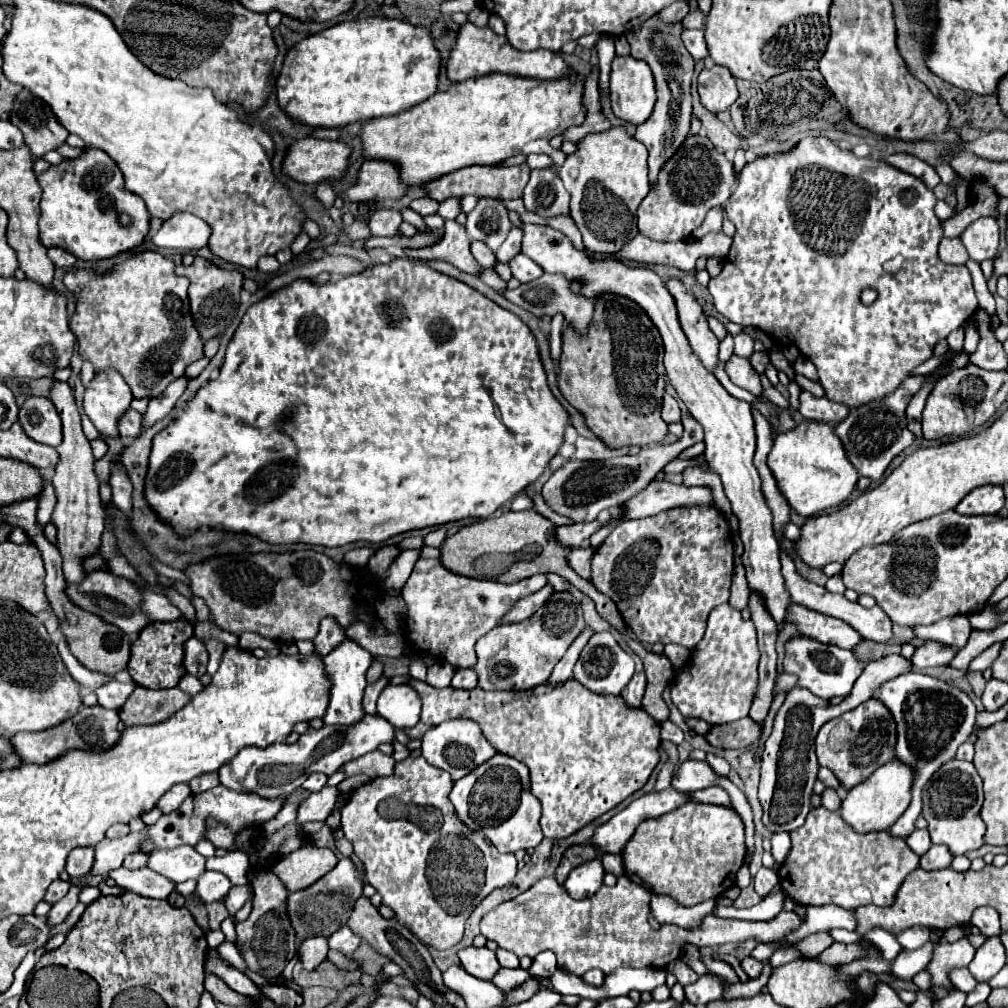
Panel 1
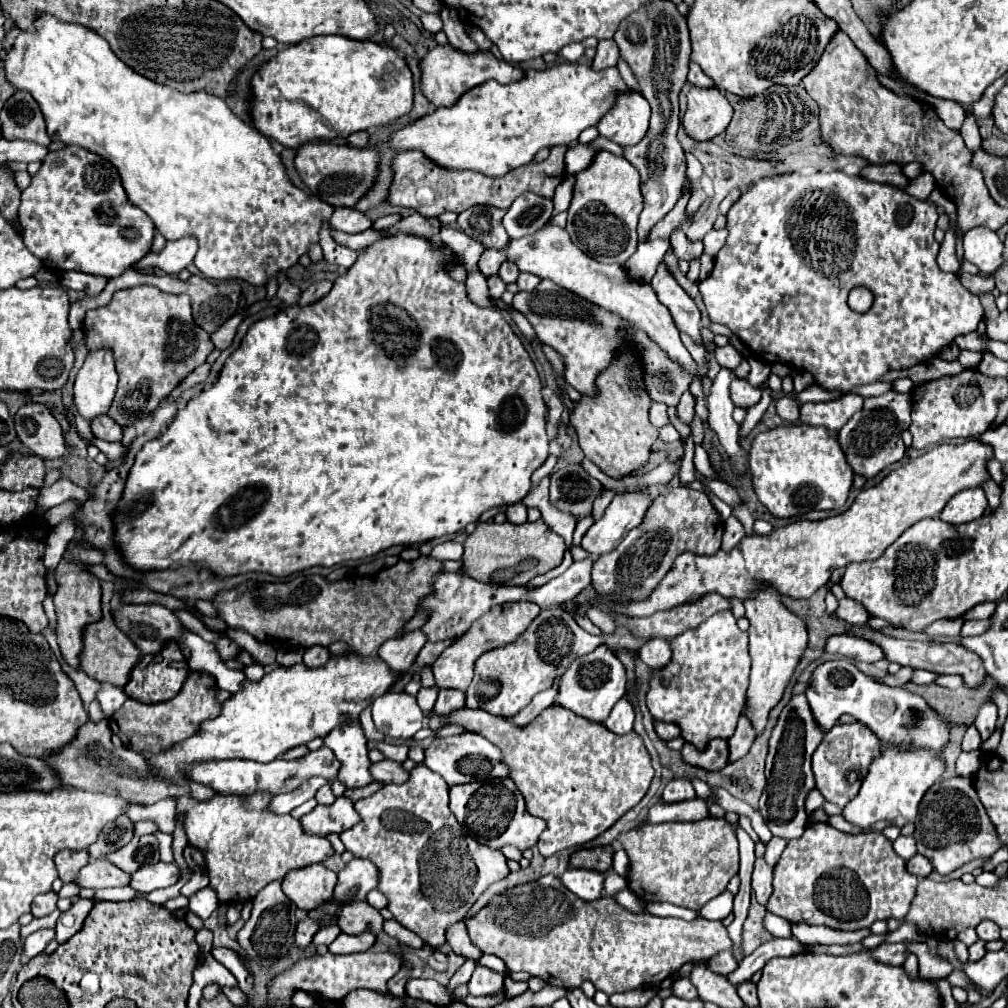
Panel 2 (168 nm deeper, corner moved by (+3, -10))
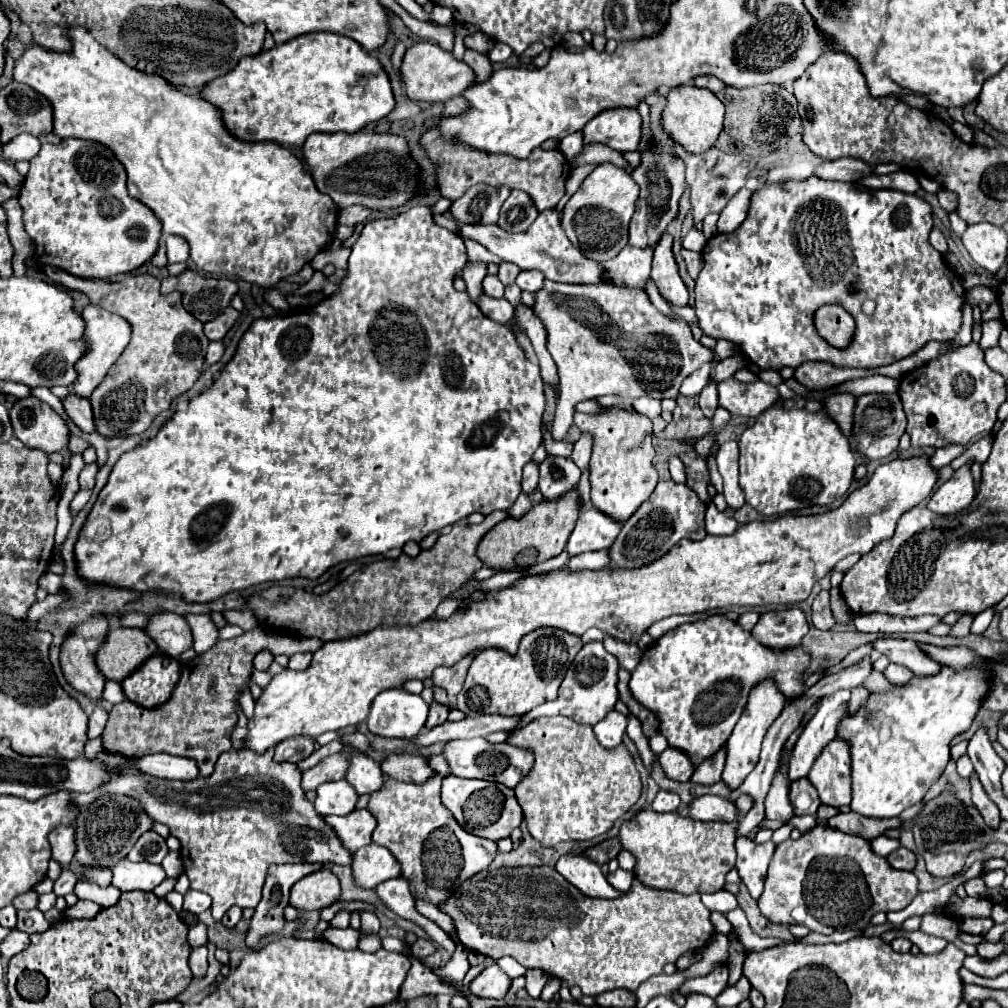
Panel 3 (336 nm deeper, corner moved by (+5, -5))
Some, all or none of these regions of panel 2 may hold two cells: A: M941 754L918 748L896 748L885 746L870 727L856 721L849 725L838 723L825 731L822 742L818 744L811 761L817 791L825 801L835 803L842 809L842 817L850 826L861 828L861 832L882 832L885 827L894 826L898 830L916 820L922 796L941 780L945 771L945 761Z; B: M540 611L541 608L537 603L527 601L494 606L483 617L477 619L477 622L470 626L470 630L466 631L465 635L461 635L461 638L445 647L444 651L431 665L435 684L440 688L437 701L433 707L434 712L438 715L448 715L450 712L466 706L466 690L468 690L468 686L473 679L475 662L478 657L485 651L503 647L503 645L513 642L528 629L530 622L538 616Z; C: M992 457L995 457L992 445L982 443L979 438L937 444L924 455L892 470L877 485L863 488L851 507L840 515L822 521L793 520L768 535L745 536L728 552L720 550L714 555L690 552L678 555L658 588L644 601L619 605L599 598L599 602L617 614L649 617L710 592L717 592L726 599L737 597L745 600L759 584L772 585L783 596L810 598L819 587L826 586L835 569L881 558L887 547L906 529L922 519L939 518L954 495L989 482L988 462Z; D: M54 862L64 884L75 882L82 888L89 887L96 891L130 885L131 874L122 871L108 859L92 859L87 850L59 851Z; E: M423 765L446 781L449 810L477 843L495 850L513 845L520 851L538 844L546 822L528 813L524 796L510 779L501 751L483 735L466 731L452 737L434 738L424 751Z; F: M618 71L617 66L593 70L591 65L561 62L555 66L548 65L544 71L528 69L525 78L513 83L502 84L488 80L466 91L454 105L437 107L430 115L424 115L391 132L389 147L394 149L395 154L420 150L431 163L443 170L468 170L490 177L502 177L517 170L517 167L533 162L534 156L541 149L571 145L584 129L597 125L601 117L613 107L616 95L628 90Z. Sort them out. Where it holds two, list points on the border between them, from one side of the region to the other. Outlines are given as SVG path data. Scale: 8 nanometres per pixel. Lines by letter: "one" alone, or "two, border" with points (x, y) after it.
A: two, border (883, 744), (880, 756), (869, 765), (858, 792), (842, 807)
B: two, border (440, 688), (458, 688), (465, 692)
C: one
D: two, border (91, 858), (80, 870), (75, 882)
E: two, border (508, 776), (483, 778), (471, 782), (453, 784), (449, 787)
F: one

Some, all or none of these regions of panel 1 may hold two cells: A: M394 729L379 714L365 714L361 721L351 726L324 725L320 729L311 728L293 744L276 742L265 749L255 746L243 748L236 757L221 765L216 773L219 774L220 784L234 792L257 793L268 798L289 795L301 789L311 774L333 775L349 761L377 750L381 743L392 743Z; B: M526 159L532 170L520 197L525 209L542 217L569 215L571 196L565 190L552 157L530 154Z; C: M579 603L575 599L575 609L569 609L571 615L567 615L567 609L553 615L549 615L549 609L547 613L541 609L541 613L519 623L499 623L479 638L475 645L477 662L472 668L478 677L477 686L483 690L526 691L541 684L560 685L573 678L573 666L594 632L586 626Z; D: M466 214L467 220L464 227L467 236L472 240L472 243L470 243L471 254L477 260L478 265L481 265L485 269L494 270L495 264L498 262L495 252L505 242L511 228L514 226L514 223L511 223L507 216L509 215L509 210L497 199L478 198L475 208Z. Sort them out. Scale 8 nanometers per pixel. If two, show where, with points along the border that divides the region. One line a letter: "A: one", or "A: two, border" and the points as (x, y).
A: one
B: two, border (532, 168), (547, 167), (557, 173)
C: two, border (586, 626), (557, 661), (546, 678), (546, 683)
D: two, border (472, 240), (484, 242), (494, 252)

